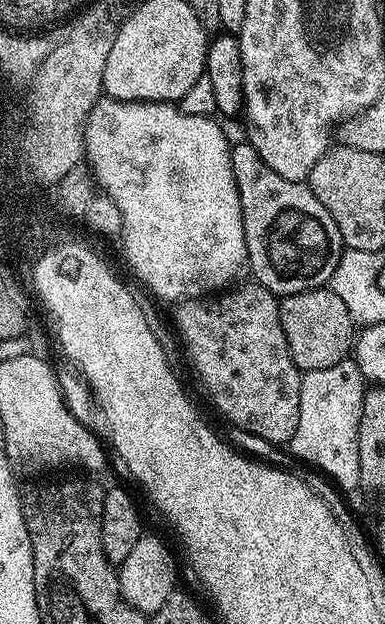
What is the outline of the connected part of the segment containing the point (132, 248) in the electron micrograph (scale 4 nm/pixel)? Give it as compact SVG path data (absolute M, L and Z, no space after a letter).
M103 100L102 129L97 129L93 123L85 127L85 160L92 166L93 180L100 186L101 192L109 197L112 204L119 209L122 220L122 232L120 242L126 252L126 261L130 269L159 297L162 301L174 301L173 303L194 303L197 297L206 297L209 293L218 293L226 289L238 276L248 269L248 247L244 235L244 219L240 207L240 195L236 187L236 181L232 175L232 163L230 162L231 142L226 141L220 126L210 117L192 117L183 113L181 108L174 103L161 103L142 101L137 103L123 103Z

